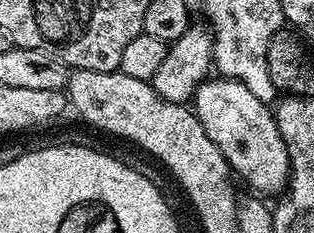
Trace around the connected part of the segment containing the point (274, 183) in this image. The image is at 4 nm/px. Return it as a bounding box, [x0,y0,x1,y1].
[191,78,289,193]

